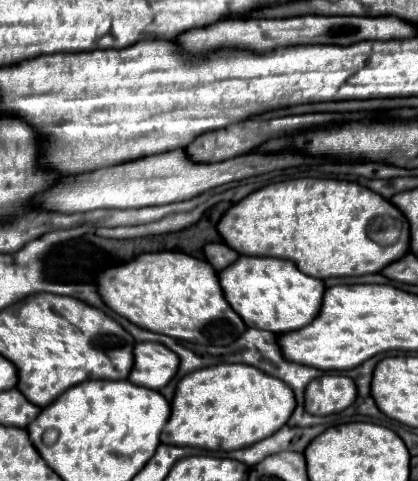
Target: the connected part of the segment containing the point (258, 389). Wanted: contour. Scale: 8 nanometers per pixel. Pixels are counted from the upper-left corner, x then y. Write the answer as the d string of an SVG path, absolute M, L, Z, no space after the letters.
M218 364L190 372L178 382L172 416L160 440L204 450L238 450L276 434L292 416L296 398L282 380L248 364Z

